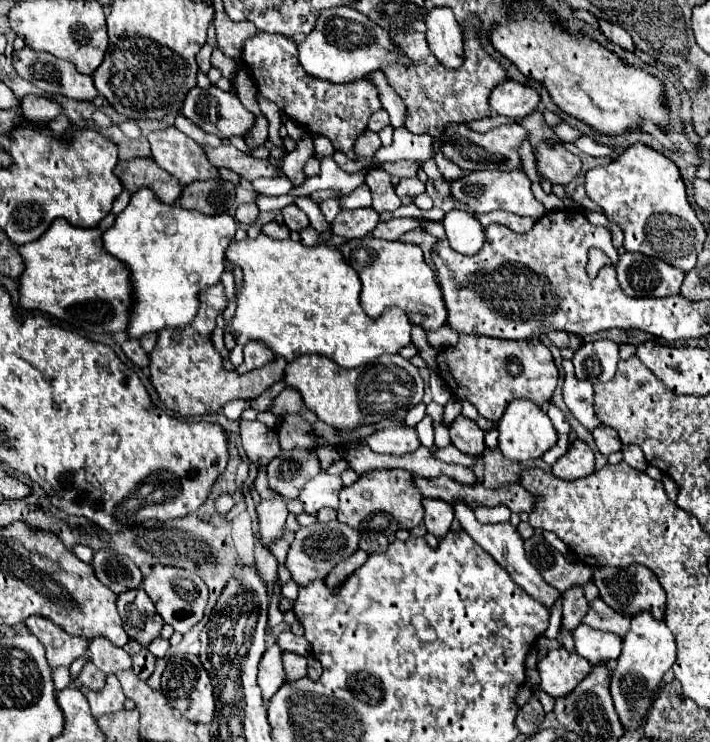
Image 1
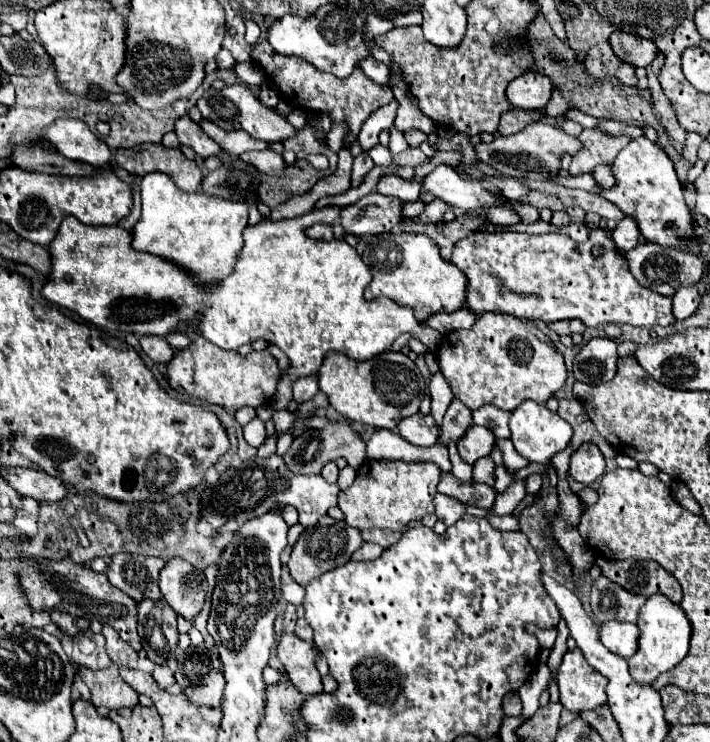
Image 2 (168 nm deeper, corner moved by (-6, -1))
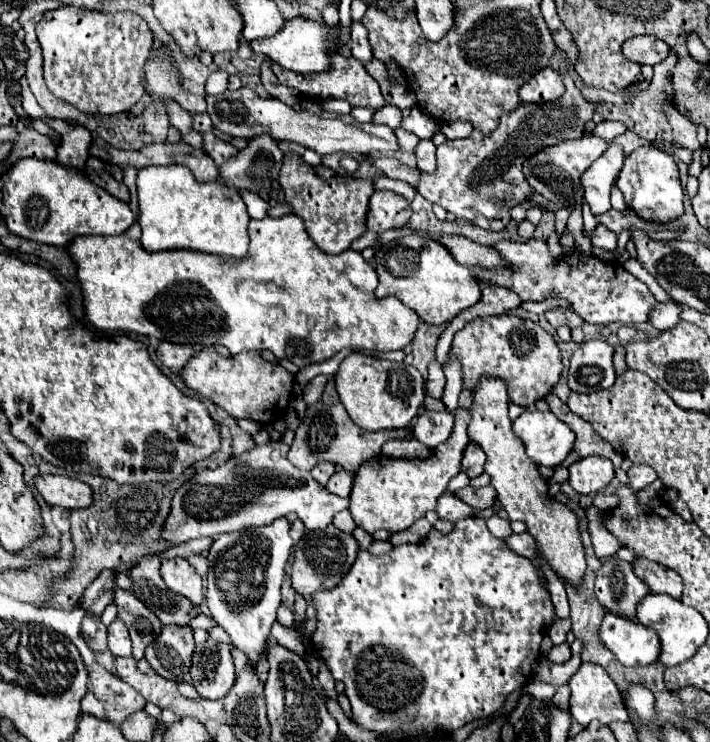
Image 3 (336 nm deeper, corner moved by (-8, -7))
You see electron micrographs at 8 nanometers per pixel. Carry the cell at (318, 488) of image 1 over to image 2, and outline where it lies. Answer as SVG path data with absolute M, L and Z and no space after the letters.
M273 454L267 458L253 456L241 464L241 468L229 468L221 474L219 482L211 488L209 494L201 496L201 518L207 520L213 528L223 526L227 520L237 520L239 524L247 522L253 516L261 516L273 508L273 504L291 504L299 512L299 522L309 528L315 526L321 516L327 514L331 506L337 506L339 488L329 484L319 474L291 474L283 462L283 456Z

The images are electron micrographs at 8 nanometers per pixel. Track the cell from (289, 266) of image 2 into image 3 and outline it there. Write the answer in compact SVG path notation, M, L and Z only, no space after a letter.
M281 216L281 218L263 218L263 220L251 220L248 225L250 239L247 256L243 260L235 262L223 262L217 256L203 254L203 252L145 252L139 244L139 224L135 222L127 232L119 236L75 236L71 244L67 246L71 260L77 266L77 280L81 286L83 296L83 312L87 316L87 322L96 330L121 332L137 332L149 338L159 338L175 344L199 344L199 346L211 346L211 344L223 344L229 348L231 354L239 354L243 350L271 350L277 358L287 358L295 366L305 368L315 362L329 360L337 352L351 348L351 350L377 350L377 352L391 352L391 350L403 350L407 344L411 344L417 328L419 328L419 316L407 308L399 298L387 296L387 298L375 298L375 286L377 286L377 272L363 260L361 252L347 250L343 254L331 256L319 250L311 236L305 230L305 222L295 216Z

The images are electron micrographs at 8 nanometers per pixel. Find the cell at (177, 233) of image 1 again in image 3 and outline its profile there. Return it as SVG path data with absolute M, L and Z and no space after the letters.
M147 166L139 170L137 176L137 190L139 190L139 224L143 230L141 244L149 252L157 250L195 250L195 252L207 252L207 254L219 254L219 256L239 256L245 258L249 248L249 236L247 236L247 224L249 214L247 206L241 200L239 192L235 188L227 188L225 184L211 182L211 184L199 184L191 176L189 168L183 166Z

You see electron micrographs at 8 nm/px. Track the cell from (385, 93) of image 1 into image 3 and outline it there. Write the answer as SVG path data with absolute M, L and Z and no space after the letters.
M361 22L351 24L351 44L349 44L349 48L351 48L353 58L357 58L359 62L367 64L367 62L373 60L371 46L367 42L367 30L365 30L365 26Z

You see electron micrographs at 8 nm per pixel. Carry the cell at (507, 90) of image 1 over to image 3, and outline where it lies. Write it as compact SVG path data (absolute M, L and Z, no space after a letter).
M543 68L529 82L519 88L521 102L539 104L539 102L555 102L565 92L561 74L553 68Z

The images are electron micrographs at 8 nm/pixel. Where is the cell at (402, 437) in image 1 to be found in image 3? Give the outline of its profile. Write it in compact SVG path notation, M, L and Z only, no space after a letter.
M421 410L421 414L417 416L411 428L413 428L415 440L435 450L439 444L443 444L449 438L451 428L453 428L453 414Z

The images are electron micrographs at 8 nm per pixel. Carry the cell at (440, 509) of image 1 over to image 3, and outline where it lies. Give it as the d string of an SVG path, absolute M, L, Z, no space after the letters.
M445 492L437 500L437 514L441 520L459 522L459 520L465 520L467 516L473 516L473 508L469 504L465 504L463 500L459 500L455 494Z

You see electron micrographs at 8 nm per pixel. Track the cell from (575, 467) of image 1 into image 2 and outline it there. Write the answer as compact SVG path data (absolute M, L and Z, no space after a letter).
M581 444L579 450L571 456L571 468L569 476L577 482L589 486L595 480L599 480L605 472L605 458L601 450L593 444Z

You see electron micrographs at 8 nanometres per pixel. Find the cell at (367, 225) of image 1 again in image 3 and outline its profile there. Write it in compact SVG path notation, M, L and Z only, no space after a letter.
M377 190L369 200L365 226L367 230L379 234L379 232L407 226L409 218L411 218L411 206L403 196L387 190L381 190L381 192Z

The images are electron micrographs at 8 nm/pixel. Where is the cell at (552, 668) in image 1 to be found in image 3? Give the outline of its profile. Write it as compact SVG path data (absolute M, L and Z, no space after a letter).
M581 662L579 670L569 680L569 688L571 688L569 712L571 712L573 720L577 720L581 726L587 726L591 720L599 720L603 724L609 724L613 720L623 720L623 722L627 720L627 712L621 704L621 692L615 686L615 682L607 676L607 672L603 668L599 668L599 664Z

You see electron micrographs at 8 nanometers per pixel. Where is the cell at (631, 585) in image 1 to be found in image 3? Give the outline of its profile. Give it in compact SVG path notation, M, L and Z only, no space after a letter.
M647 558L633 560L633 572L635 576L649 586L651 594L669 594L673 598L681 598L681 576L657 562L651 562Z

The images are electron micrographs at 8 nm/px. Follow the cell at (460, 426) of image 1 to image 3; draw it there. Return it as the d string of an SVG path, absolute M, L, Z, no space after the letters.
M469 442L469 446L463 452L463 462L461 462L461 472L465 472L469 478L481 476L485 466L485 452L479 448L479 444Z

